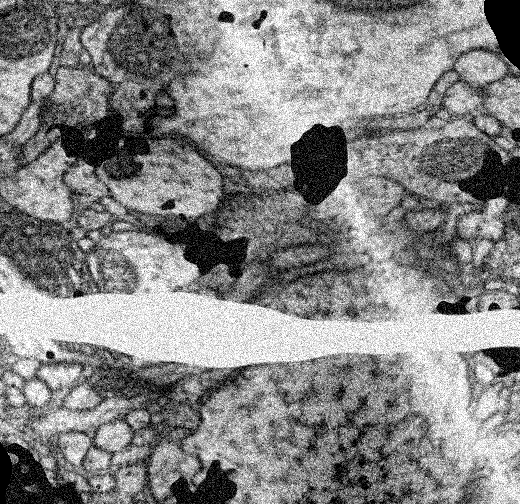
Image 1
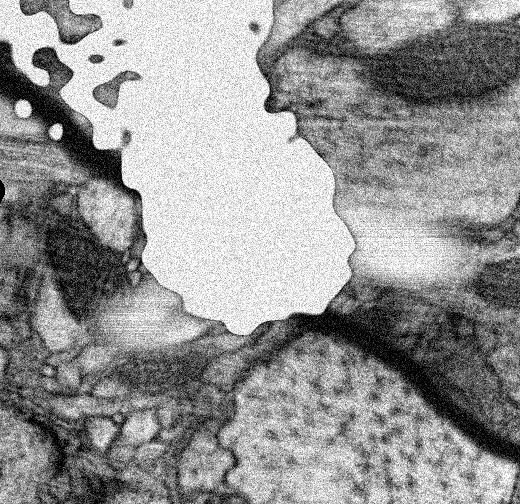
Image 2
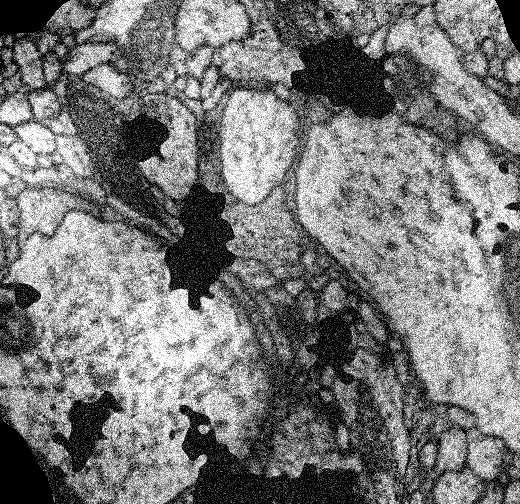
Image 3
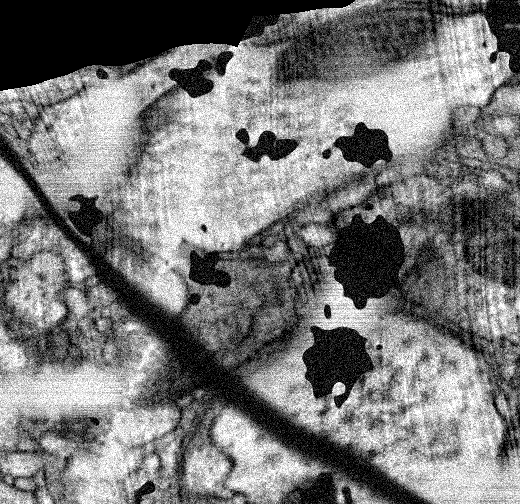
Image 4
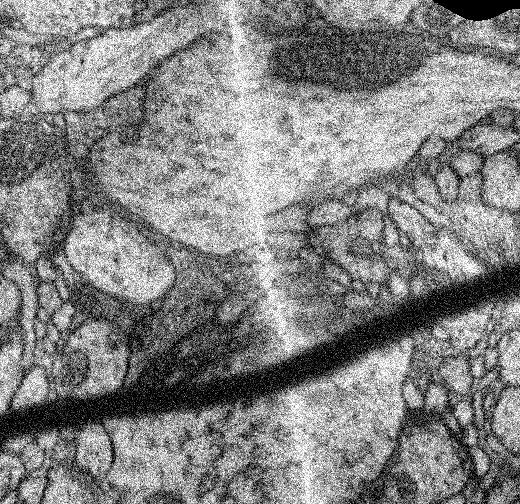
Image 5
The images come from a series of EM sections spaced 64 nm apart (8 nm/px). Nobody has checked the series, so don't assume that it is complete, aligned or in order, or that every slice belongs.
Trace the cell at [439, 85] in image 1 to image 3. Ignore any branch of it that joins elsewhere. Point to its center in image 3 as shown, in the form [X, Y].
[456, 416]

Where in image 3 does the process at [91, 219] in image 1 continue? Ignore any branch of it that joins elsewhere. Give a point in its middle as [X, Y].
[196, 62]

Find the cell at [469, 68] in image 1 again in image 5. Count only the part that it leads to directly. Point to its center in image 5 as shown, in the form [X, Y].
[488, 139]

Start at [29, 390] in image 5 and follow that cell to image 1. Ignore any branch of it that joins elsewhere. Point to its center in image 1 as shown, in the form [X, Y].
[56, 375]

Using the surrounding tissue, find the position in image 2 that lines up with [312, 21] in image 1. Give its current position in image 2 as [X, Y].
[381, 110]

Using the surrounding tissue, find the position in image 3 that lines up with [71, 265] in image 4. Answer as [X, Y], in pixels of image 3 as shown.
[236, 46]

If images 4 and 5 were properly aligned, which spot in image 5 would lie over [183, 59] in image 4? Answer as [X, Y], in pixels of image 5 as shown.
[193, 20]

